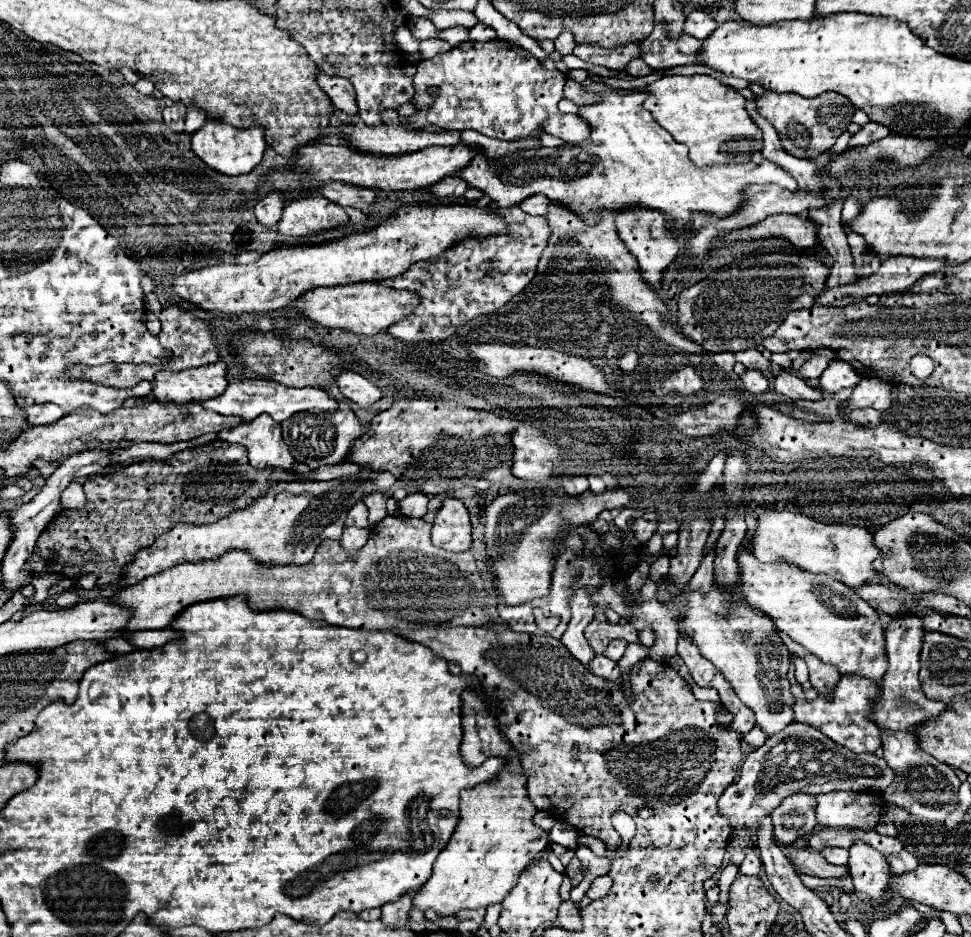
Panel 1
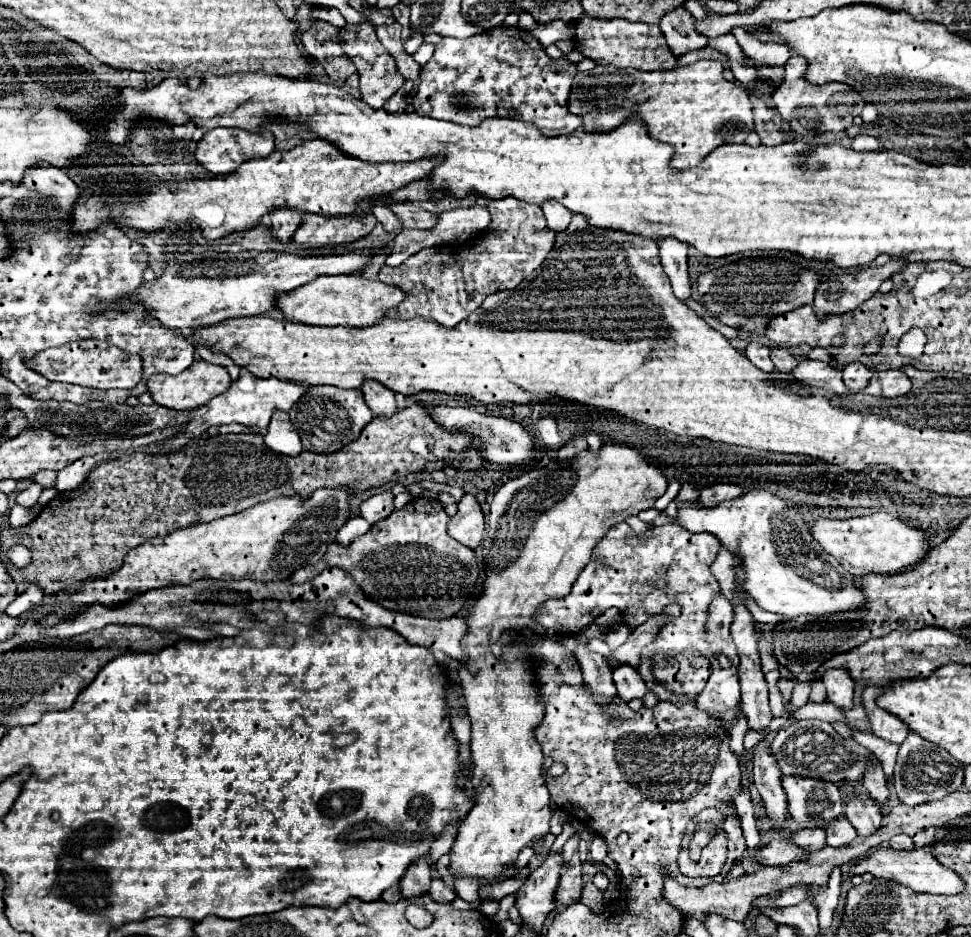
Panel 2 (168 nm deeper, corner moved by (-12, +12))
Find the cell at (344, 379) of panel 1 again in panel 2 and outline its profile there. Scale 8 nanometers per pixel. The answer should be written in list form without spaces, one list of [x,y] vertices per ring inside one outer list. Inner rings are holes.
[[[367,380],[363,386],[363,396],[365,396],[365,404],[371,408],[371,412],[375,412],[375,416],[393,416],[397,412],[397,404],[395,404],[395,394],[391,390],[387,390],[385,386],[381,386],[379,382]]]

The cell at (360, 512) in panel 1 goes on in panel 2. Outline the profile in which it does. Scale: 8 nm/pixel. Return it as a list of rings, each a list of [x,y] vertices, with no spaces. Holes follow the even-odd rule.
[[[389,490],[369,496],[369,498],[361,504],[361,516],[363,516],[369,524],[375,524],[375,522],[391,516],[391,512],[395,510],[393,498],[395,498],[395,496],[393,496]]]

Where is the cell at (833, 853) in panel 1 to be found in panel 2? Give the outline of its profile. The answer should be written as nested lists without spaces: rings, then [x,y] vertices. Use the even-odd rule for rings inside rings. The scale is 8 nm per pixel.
[[[845,818],[827,822],[827,824],[823,826],[823,830],[827,832],[827,844],[829,844],[829,846],[835,846],[835,848],[849,844],[849,842],[855,840],[855,836],[857,836],[853,824],[847,822]]]

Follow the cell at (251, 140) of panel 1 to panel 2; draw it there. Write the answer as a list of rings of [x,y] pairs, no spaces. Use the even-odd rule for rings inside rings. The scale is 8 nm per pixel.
[[[215,128],[205,132],[199,140],[195,158],[211,174],[229,174],[255,156],[271,154],[273,148],[275,138],[267,128],[261,134],[243,132],[239,128]]]

